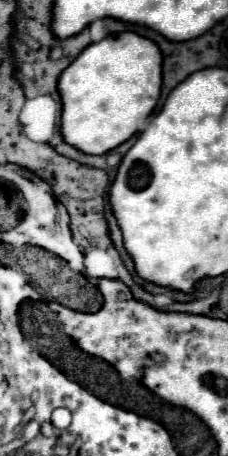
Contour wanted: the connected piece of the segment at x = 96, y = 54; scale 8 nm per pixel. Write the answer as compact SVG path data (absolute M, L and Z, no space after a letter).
M132 31L108 35L88 45L64 73L58 93L62 99L60 133L82 153L104 155L144 131L146 119L158 103L162 85L162 53L156 43Z

